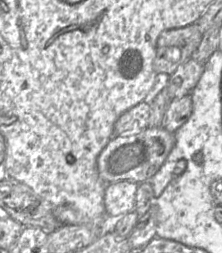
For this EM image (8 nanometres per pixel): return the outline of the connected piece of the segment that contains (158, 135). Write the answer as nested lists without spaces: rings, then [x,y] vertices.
[[[163,127],[142,130],[131,135],[114,135],[98,156],[101,179],[106,183],[129,180],[138,184],[149,181],[160,169],[175,143],[174,133]]]

